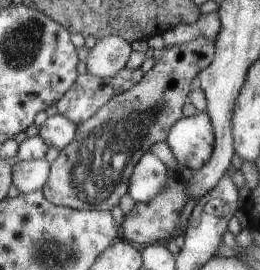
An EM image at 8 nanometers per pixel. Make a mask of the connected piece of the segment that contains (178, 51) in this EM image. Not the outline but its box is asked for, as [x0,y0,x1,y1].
[42,36,215,211]

